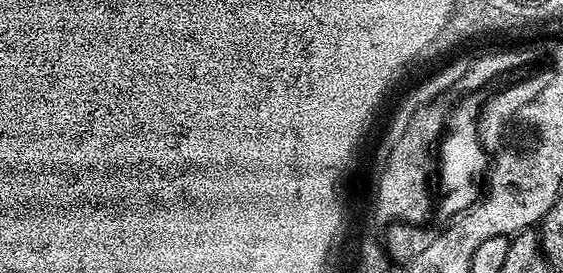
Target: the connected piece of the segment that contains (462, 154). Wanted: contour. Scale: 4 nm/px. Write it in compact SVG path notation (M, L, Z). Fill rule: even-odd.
M486 88L477 89L466 93L454 104L446 121L444 135L441 137L437 147L437 169L439 165L439 195L437 191L435 211L446 219L453 219L464 214L468 209L473 207L482 196L483 182L488 172L488 157L485 149L481 145L480 133L478 131L478 119L481 110L490 98L490 92Z

